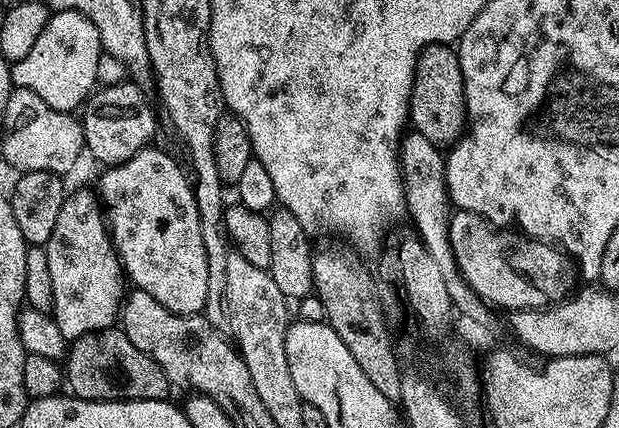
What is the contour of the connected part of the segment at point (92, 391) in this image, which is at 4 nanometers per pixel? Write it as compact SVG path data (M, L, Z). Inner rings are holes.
M107 327L104 331L90 331L74 340L65 356L65 383L80 401L104 399L107 403L129 399L167 399L173 384L165 377L161 365L153 361L122 329Z

